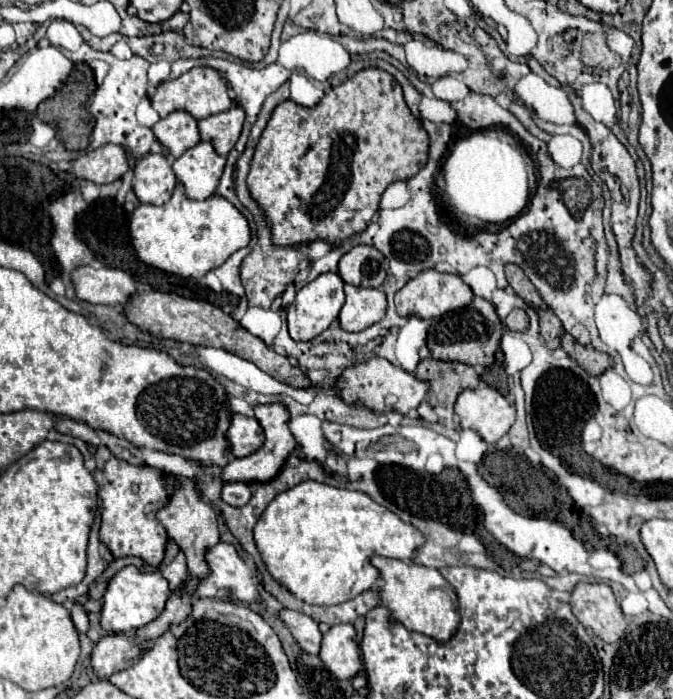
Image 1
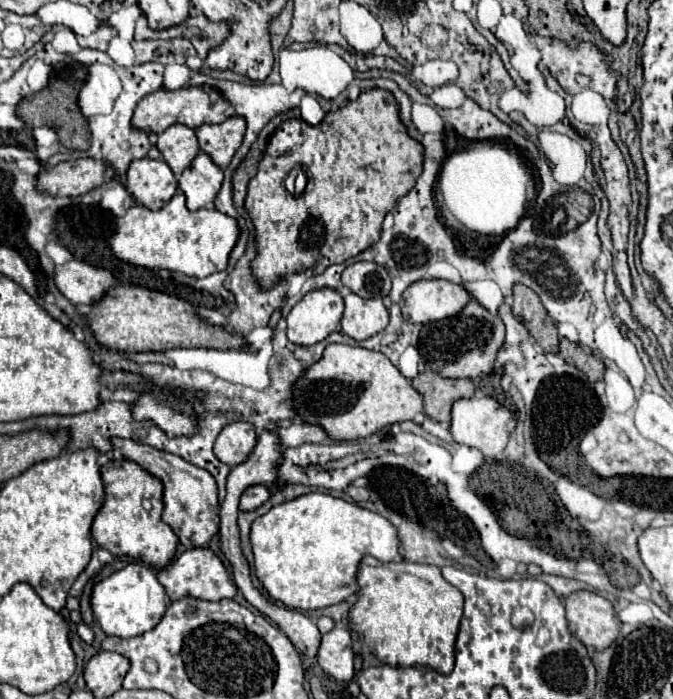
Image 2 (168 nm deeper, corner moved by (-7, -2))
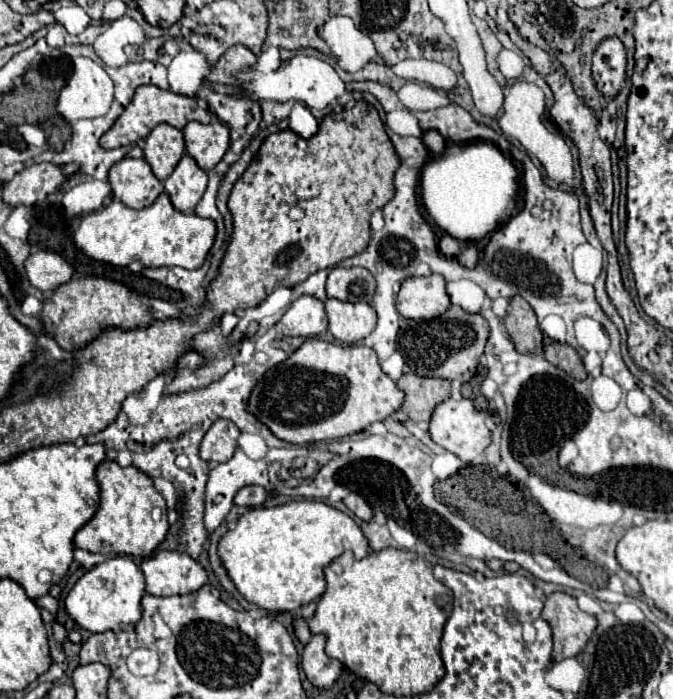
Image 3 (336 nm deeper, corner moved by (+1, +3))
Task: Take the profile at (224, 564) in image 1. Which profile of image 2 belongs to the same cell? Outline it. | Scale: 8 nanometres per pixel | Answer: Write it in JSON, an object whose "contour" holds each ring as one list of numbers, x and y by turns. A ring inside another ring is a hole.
{"contour":[[210,548,184,550,172,562,170,568,158,572,158,580,166,588,166,594,172,602,182,600,184,596,192,596,192,598,200,598,200,600,222,600,222,598,234,598,238,594,238,588,236,588,234,580,230,578,228,570,224,568,222,560]]}

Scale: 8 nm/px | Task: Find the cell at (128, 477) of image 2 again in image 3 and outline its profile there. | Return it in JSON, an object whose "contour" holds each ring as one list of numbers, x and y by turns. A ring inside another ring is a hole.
{"contour":[[102,461,96,469,96,479,100,485,100,507,96,515,74,535,74,547,90,553,102,555,128,555,128,557,148,557,166,537,166,501,154,489,148,475,136,467,120,467,116,461],[160,507,164,517,160,523,152,521,152,509]]}

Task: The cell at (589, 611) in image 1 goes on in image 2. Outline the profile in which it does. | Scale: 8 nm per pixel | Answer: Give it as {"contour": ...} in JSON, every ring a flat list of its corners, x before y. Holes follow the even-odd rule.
{"contour":[[578,590,566,598,566,618,570,632,578,636,582,644,594,650,608,648,618,638,622,626,622,622,616,622,616,612,612,608,612,602,592,590]]}

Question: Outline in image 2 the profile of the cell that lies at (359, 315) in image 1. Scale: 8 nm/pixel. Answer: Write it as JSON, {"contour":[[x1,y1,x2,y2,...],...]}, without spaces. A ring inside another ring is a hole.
{"contour":[[358,294,344,296,346,310,342,316,342,332,354,340,364,340,384,330,390,320,388,308,382,300,362,300]]}

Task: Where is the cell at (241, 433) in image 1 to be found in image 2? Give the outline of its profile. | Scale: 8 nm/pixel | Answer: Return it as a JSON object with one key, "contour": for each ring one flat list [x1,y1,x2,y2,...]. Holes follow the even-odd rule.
{"contour":[[232,422,218,434,214,454,228,466,236,466,250,456,256,440,258,434,250,422]]}

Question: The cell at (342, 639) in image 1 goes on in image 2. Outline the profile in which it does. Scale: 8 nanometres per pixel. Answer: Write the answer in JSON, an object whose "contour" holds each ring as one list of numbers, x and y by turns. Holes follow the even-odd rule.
{"contour":[[336,626,332,632,322,636,318,650,318,664,324,674,334,680,350,682,354,678,354,650,350,632,344,626]]}

